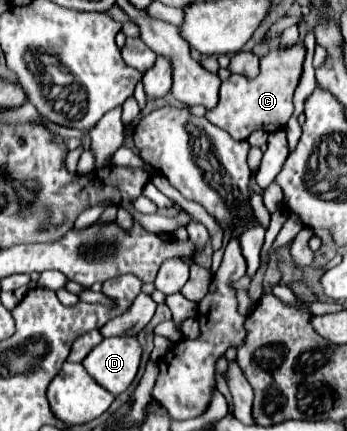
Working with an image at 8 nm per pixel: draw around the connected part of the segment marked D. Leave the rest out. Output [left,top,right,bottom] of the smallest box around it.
[83,337,141,395]

